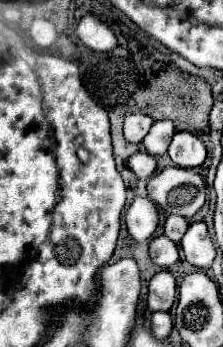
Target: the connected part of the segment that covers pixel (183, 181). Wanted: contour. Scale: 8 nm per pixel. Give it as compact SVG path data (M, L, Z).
M167 166L147 180L147 194L165 212L191 218L205 204L207 188L199 174Z

